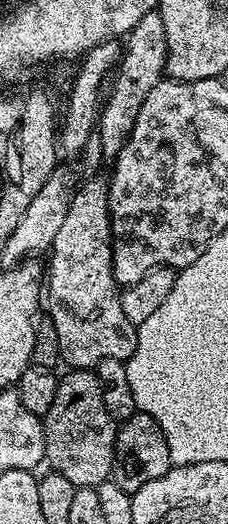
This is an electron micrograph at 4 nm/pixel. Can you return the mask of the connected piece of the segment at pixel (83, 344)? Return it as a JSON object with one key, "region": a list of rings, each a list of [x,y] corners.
{"region":[[[90,178],[82,189],[70,197],[68,214],[64,214],[64,223],[54,239],[54,245],[48,249],[48,317],[55,324],[59,339],[59,354],[63,361],[70,363],[74,370],[90,370],[104,358],[116,358],[127,361],[136,350],[138,329],[128,322],[122,305],[122,292],[114,277],[112,266],[112,238],[110,237],[110,185],[105,179]]]}

